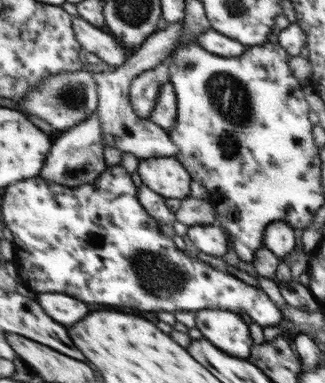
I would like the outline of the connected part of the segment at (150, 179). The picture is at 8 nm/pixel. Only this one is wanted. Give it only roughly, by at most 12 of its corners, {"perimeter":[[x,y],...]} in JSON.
{"perimeter":[[173,157],[144,158],[143,184],[165,199],[183,199],[191,176]]}

